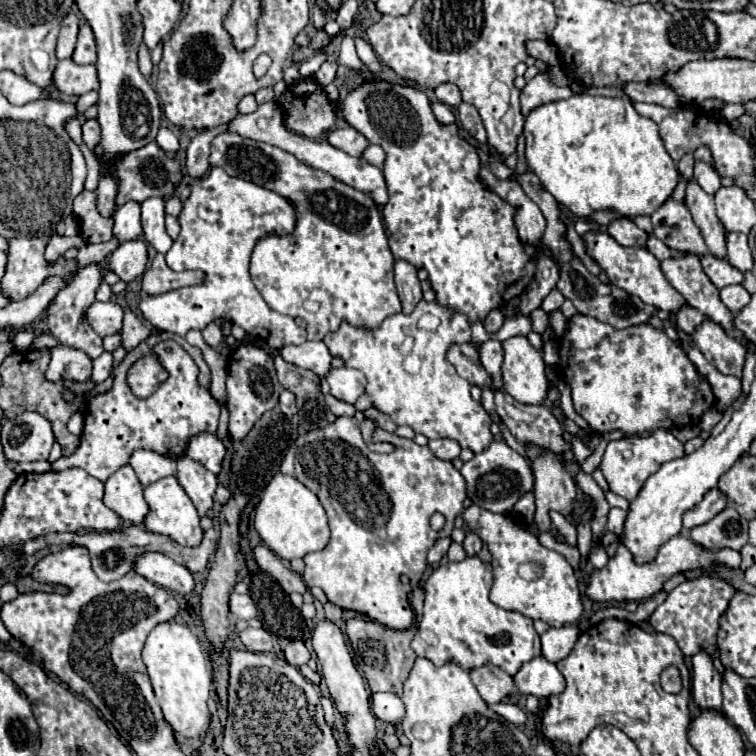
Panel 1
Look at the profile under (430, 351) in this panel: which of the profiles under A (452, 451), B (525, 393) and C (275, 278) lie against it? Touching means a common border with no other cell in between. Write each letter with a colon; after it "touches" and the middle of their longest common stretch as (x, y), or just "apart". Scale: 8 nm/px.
A: touches (450, 438)
B: apart
C: touches (360, 326)

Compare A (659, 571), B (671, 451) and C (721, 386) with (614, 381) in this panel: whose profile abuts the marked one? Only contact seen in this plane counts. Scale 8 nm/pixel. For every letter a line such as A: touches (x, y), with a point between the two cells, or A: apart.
A: apart
B: touches (659, 427)
C: touches (702, 374)

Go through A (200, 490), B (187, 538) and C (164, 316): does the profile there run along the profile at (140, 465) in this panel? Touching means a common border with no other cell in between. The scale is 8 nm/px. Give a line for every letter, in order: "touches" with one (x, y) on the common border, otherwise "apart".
A: touches (176, 468)
B: touches (159, 479)
C: apart

